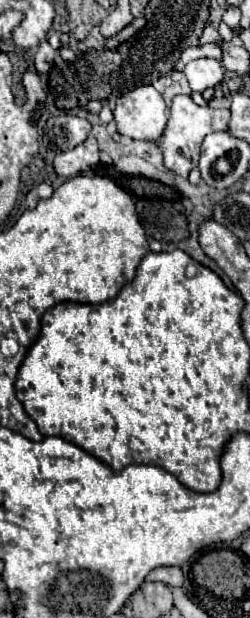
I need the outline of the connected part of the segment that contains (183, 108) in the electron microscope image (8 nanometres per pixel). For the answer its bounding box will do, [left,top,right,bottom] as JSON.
[158,94,230,178]

